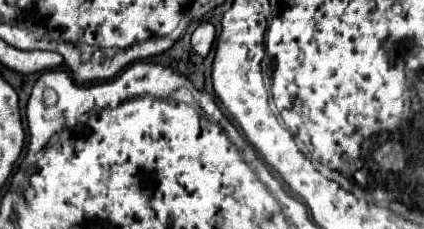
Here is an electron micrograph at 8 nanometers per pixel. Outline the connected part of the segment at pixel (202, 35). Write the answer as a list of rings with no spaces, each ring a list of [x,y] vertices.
[[[201,24],[191,34],[191,46],[199,56],[207,56],[215,40],[215,28],[213,24]]]

